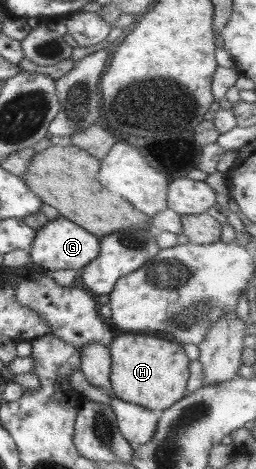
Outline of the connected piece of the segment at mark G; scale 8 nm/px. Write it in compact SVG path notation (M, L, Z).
M60 215L36 230L30 258L43 270L82 269L97 257L99 250L100 241L96 235Z

